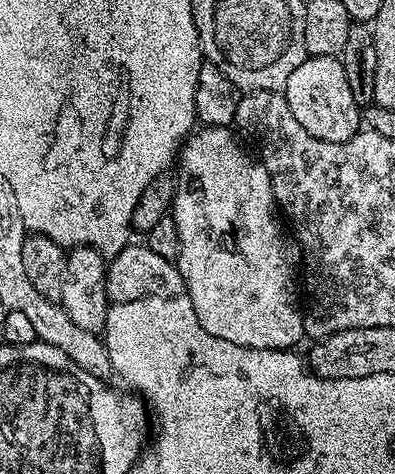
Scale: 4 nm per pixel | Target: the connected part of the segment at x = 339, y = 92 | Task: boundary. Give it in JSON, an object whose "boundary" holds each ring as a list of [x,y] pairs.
{"boundary":[[[308,56],[301,67],[289,75],[285,96],[289,111],[293,111],[293,119],[297,119],[297,123],[317,139],[341,143],[360,132],[361,106],[353,99],[353,91],[349,91],[349,82],[345,79],[343,63],[338,56]]]}

